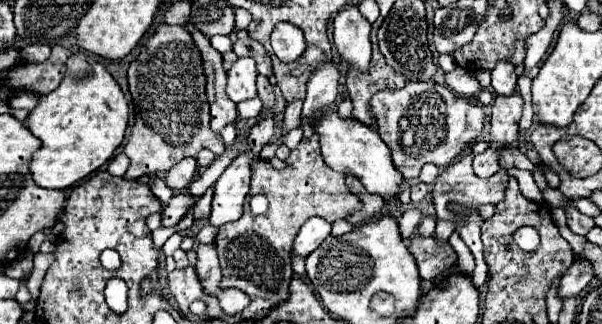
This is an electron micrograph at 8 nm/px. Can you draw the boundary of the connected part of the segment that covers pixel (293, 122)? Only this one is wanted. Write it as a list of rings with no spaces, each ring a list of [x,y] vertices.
[[[297,100],[297,102],[291,102],[285,110],[285,120],[283,120],[283,134],[297,128],[301,122],[299,122],[299,116],[301,116],[301,106],[303,106],[303,100]]]

